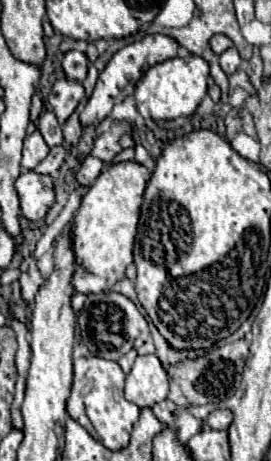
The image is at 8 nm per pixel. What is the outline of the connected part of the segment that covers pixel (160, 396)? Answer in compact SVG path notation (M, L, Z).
M156 355L136 357L136 363L126 377L126 399L134 405L152 407L168 397L168 373Z

